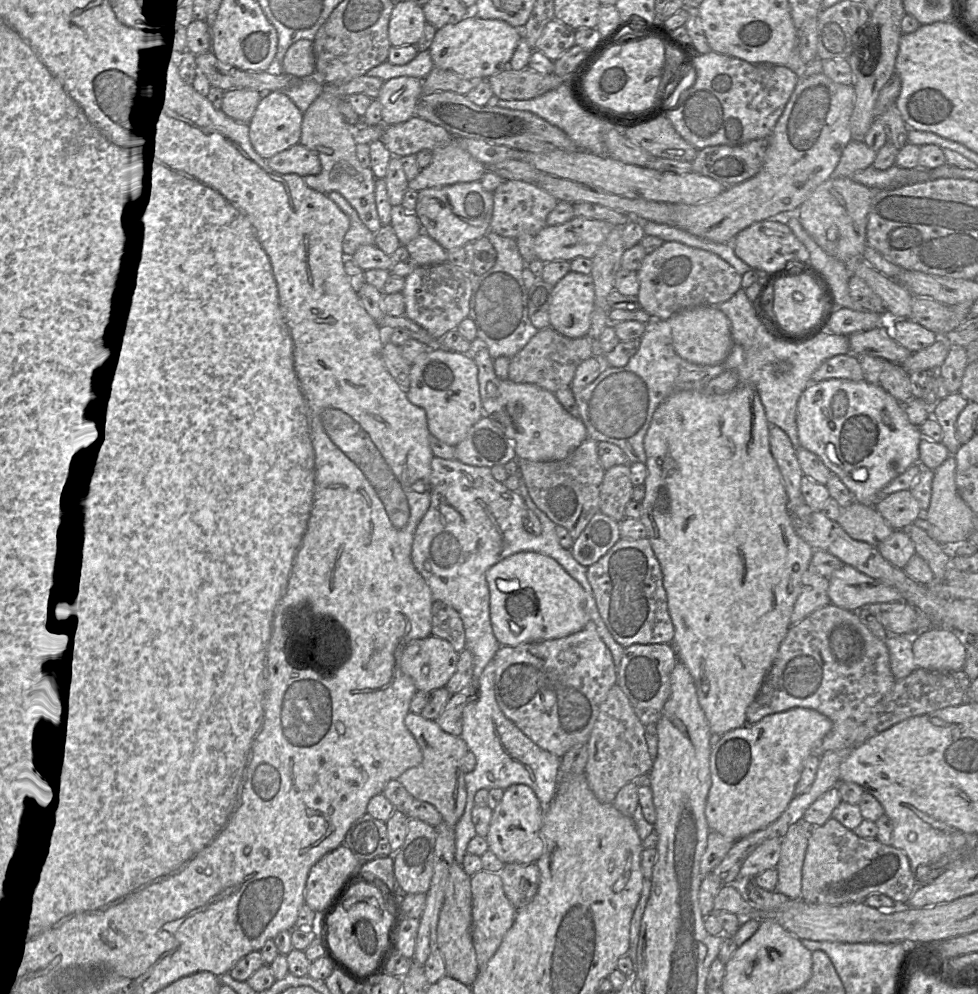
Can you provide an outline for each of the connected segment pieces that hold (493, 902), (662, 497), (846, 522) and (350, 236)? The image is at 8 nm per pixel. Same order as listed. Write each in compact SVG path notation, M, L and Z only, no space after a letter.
M484 870L471 876L472 893L472 941L476 951L479 972L495 954L506 932L514 923L517 909L506 897L500 874Z
M740 384L731 392L722 395L707 395L699 390L683 390L671 394L655 410L643 441L647 477L644 482L646 490L641 501L642 514L639 520L647 529L647 538L663 574L668 611L674 625L673 646L678 660L688 668L694 680L698 701L712 734L723 735L747 725L747 707L759 692L780 644L791 626L790 617L795 601L801 593L802 575L809 568L814 551L793 528L781 473L770 450L769 428L770 424L757 390L751 385Z
M857 501L842 508L836 521L851 538L874 547L894 531L873 506Z
M330 192L327 196L350 220L350 227L344 236L342 244L344 255L346 257L352 257L361 246L374 245L375 234L365 226L348 201L337 192Z

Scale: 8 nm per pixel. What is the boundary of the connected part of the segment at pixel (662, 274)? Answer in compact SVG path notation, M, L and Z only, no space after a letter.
M664 242L647 254L637 271L641 309L652 319L668 320L675 313L696 306L717 306L740 288L742 275L719 256L679 242Z

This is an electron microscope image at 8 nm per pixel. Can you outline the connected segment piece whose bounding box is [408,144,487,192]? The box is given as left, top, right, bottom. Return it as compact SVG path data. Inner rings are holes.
M444 145L432 151L433 159L428 167L420 170L414 180L408 181L409 189L421 191L428 188L444 187L457 183L470 183L480 181L487 171L487 167L473 158L468 152L457 145Z

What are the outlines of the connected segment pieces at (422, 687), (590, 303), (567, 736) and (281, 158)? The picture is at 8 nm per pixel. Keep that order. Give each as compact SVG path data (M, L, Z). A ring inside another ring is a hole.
M431 635L408 642L401 651L399 667L417 690L430 693L445 687L458 660L459 653L447 640Z
M570 271L553 287L550 327L569 338L584 337L590 328L594 307L592 277Z
M592 620L582 630L564 638L529 642L516 647L501 646L493 659L495 697L500 709L536 745L559 758L571 747L588 742L600 706L609 690L617 684L617 669L611 651Z
M301 144L282 151L267 161L269 168L279 174L296 174L301 177L321 172L319 157Z

